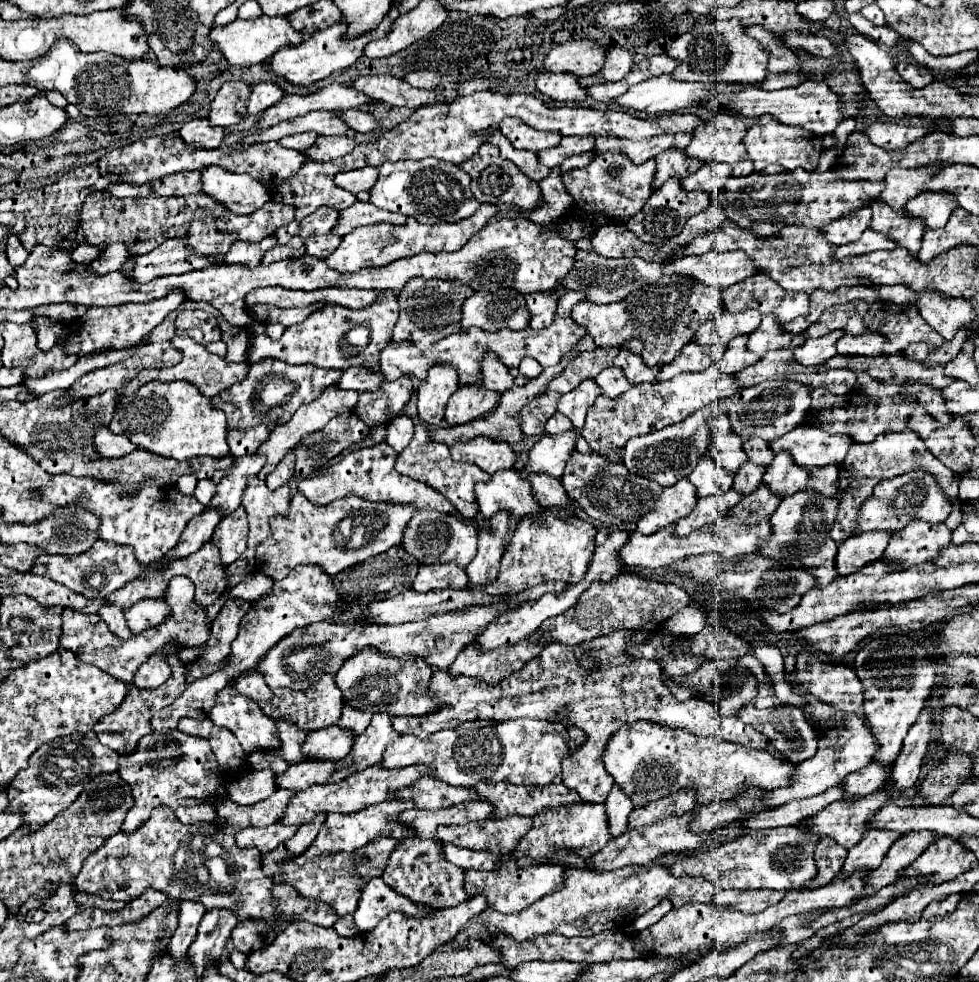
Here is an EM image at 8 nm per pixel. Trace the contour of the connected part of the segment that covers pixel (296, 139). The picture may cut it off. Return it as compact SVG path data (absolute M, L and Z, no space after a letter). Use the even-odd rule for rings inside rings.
M306 131L306 133L298 133L298 135L290 135L290 137L284 137L280 141L282 147L286 149L294 149L294 151L306 151L306 147L312 147L312 143L316 141L318 135L314 135L314 131Z

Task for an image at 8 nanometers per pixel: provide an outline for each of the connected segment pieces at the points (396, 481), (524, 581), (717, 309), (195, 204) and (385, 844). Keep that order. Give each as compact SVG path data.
M378 443L374 447L356 449L356 451L348 453L340 463L332 465L324 475L302 479L298 483L298 493L302 493L314 505L322 505L322 503L330 503L334 499L356 495L356 497L362 497L362 499L368 499L368 501L374 501L374 503L380 503L380 501L412 503L420 511L422 509L432 509L432 511L438 511L438 513L458 515L454 511L454 505L450 501L446 501L438 491L432 491L432 487L428 487L426 483L414 481L406 475L400 475L394 469L396 457L398 457L398 453L388 443Z
M548 509L542 515L540 525L534 523L532 519L522 519L516 525L516 531L512 535L506 553L502 555L500 561L502 567L498 579L486 587L476 587L476 589L486 591L488 595L512 595L546 581L580 583L586 575L586 567L594 551L594 535L596 529L590 521L584 519L562 521L554 511Z
M664 275L658 283L640 287L618 303L576 303L572 309L572 319L580 327L586 327L588 335L592 335L598 347L616 347L630 337L640 337L644 341L642 361L648 367L662 367L668 365L674 355L678 355L682 347L694 339L694 333L706 319L714 319L722 313L722 297L716 287L700 285L690 277Z
M108 191L92 193L82 207L82 221L86 241L104 251L112 243L124 243L128 255L146 255L154 247L162 245L166 239L182 237L198 251L198 255L214 255L214 259L222 259L230 245L236 241L234 233L220 233L214 227L214 221L224 211L224 205L216 203L206 193L162 199L162 197L146 197L146 199L118 199Z
M374 839L374 843L368 843L366 847L358 849L354 855L354 871L366 879L366 883L374 877L382 877L386 863L390 859L390 851L394 851L394 845L398 845L396 839Z

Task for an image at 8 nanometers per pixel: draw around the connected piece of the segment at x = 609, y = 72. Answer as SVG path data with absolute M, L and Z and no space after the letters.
M614 47L606 53L606 63L604 67L592 75L592 77L584 77L580 79L580 85L582 87L588 87L588 85L596 85L596 83L608 83L608 81L620 81L628 75L632 67L632 55L626 51L626 49L620 49L620 47Z

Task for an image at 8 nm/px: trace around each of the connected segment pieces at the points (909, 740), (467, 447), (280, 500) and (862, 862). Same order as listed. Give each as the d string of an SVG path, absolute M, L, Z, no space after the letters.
M922 711L918 721L910 727L902 751L892 767L892 775L890 775L890 787L896 791L908 791L910 787L916 785L918 775L920 775L920 767L922 767L922 759L926 755L928 743L932 741L932 713L930 711Z
M478 437L470 443L454 443L450 451L454 461L476 463L490 475L494 475L494 471L514 467L518 459L516 451L508 443L496 443L488 437Z
M254 477L246 487L246 493L242 497L242 507L248 513L250 533L248 533L248 547L238 561L252 565L256 545L270 535L270 519L274 515L290 513L290 489L288 485L282 485L278 491L270 491L264 481Z
M872 829L866 833L866 839L862 839L862 843L858 843L858 847L850 847L848 849L848 859L842 867L842 871L846 871L846 875L850 875L850 871L874 871L882 857L886 855L886 851L890 849L890 845L900 837L898 831L878 831Z

